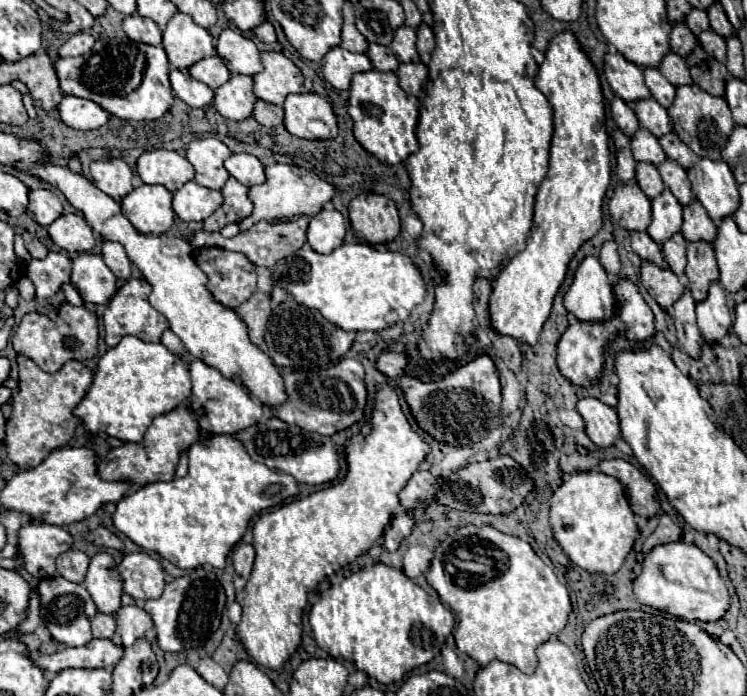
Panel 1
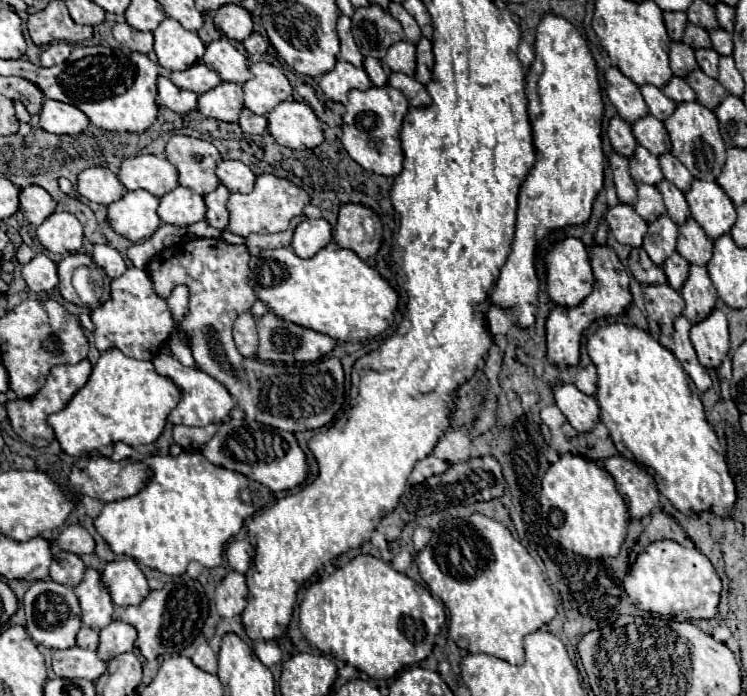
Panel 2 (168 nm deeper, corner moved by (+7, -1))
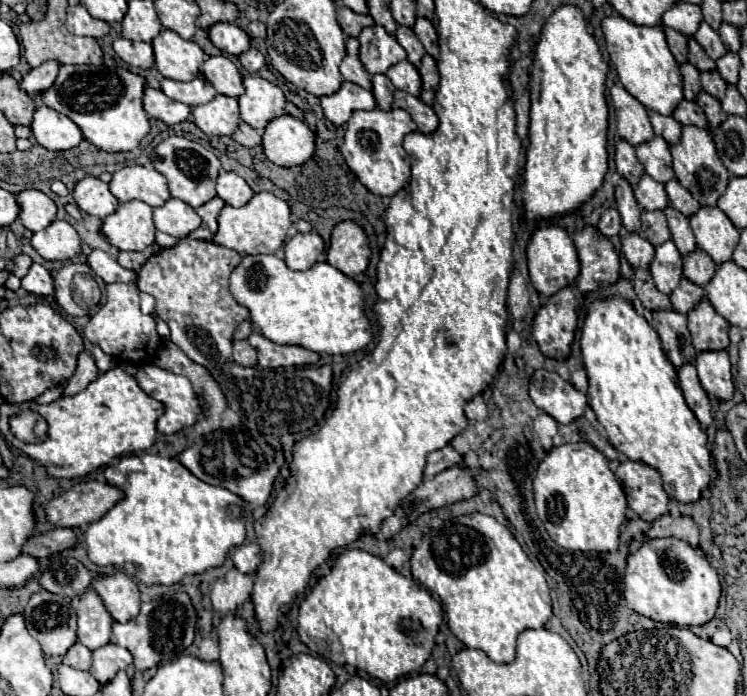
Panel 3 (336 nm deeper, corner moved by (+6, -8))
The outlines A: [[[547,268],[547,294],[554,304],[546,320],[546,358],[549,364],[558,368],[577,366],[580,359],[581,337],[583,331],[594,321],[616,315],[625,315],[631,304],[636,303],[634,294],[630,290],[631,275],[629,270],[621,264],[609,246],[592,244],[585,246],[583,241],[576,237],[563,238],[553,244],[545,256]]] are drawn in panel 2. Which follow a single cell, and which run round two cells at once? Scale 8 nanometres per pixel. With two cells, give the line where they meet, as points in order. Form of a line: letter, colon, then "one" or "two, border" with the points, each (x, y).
A: two, border (588, 247), (590, 267), (594, 279), (592, 290), (575, 306), (554, 306)

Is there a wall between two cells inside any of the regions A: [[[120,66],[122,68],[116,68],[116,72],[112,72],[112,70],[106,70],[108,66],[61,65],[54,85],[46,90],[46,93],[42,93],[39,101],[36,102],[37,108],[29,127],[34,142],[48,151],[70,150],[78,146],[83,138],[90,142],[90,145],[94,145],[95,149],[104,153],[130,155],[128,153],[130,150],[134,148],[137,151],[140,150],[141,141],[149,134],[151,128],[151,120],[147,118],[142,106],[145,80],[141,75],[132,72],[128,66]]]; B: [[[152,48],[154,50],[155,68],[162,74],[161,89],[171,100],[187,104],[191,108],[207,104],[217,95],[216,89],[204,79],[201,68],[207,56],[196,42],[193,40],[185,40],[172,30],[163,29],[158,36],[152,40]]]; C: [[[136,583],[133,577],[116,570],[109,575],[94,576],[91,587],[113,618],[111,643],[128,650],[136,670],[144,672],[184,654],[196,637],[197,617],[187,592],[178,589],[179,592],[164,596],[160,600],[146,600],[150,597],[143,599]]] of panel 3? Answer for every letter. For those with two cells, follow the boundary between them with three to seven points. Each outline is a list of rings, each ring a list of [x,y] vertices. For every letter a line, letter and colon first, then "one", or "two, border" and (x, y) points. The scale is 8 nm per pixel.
A: two, border (39, 101), (63, 113), (79, 129), (83, 137)
B: two, border (201, 74), (185, 81), (164, 79)
C: two, border (143, 599), (134, 617), (123, 622), (113, 621)

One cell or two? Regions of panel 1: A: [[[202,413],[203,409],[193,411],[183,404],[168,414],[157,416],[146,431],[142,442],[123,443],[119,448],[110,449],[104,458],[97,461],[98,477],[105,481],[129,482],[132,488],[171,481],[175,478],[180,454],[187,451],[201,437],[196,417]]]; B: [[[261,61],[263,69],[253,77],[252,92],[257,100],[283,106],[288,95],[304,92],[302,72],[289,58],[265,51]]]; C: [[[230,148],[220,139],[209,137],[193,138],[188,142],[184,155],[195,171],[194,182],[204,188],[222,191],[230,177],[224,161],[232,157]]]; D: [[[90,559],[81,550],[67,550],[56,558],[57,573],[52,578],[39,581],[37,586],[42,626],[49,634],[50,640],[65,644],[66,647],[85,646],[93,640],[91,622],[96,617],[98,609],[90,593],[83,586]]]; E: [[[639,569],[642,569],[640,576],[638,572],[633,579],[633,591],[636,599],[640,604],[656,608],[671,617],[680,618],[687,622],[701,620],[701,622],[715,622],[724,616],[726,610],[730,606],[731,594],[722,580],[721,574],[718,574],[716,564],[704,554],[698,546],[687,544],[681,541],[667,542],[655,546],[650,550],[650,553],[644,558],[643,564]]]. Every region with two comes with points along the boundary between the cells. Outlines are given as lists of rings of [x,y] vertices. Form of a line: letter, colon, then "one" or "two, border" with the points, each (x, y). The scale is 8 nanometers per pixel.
A: one
B: one
C: one
D: two, border (56, 574), (70, 581), (82, 583)
E: one

